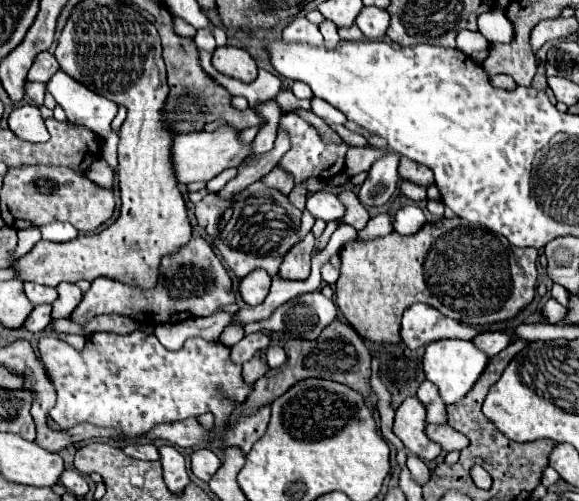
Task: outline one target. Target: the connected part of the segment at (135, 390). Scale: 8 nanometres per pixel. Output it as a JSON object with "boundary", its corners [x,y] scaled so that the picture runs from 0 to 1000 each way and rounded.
{"boundary":[[[180,661],[149,673],[142,701],[90,669],[73,669],[66,701],[73,733],[100,788],[86,832],[104,856],[121,856],[131,844],[159,844],[166,852],[207,856],[214,872],[231,876],[256,864],[266,848],[366,824],[366,864],[383,864],[380,896],[411,892],[425,908],[456,868],[466,840],[466,808],[456,808],[397,844],[397,832],[425,804],[439,768],[421,764],[418,729],[397,721],[397,693],[380,681],[332,673],[311,701],[290,701],[266,669],[249,661],[221,669]]]}

